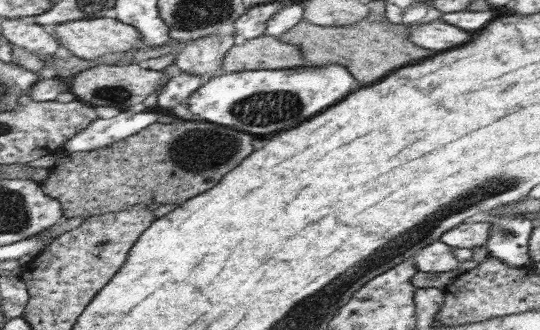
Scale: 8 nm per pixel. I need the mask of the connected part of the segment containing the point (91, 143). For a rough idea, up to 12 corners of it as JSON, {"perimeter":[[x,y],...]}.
{"perimeter":[[131,109],[98,117],[70,137],[72,153],[108,147],[156,123]]}

